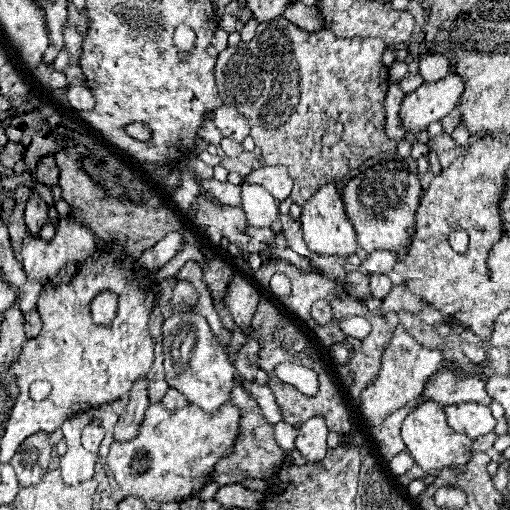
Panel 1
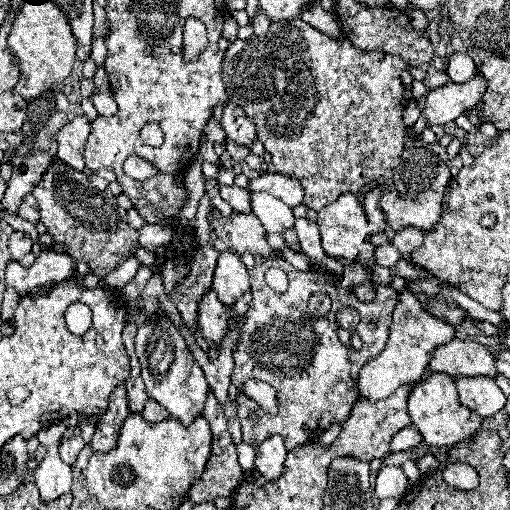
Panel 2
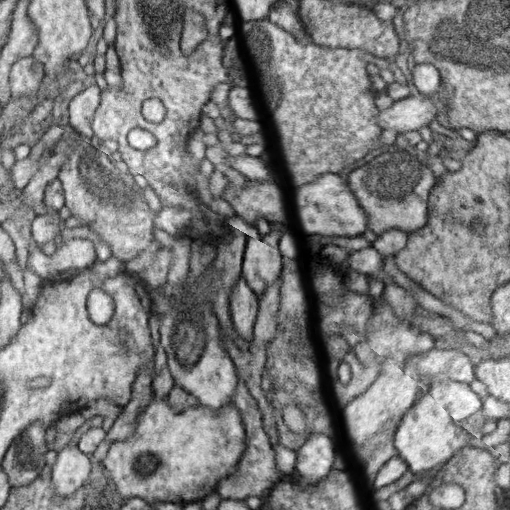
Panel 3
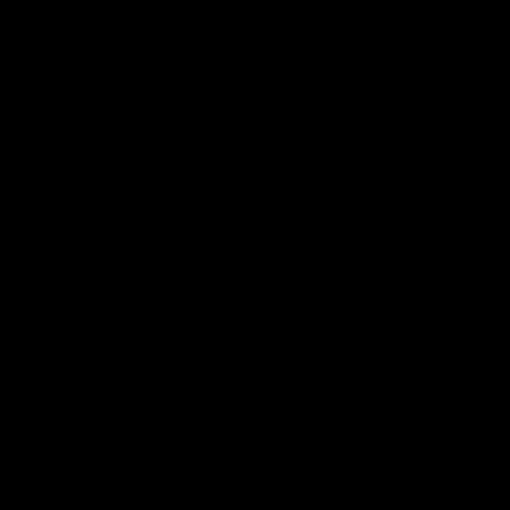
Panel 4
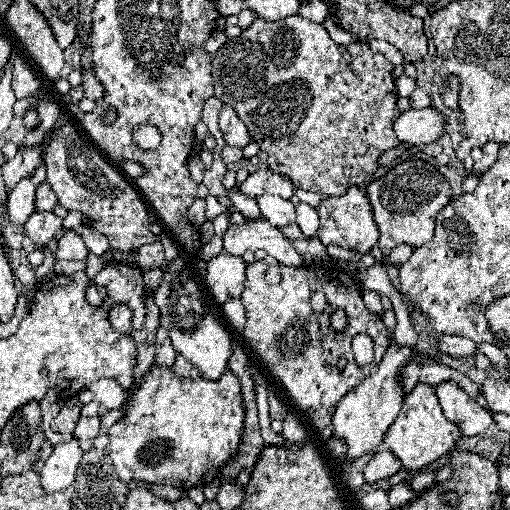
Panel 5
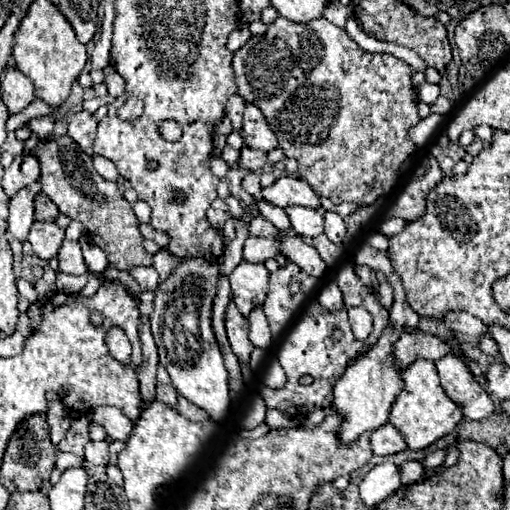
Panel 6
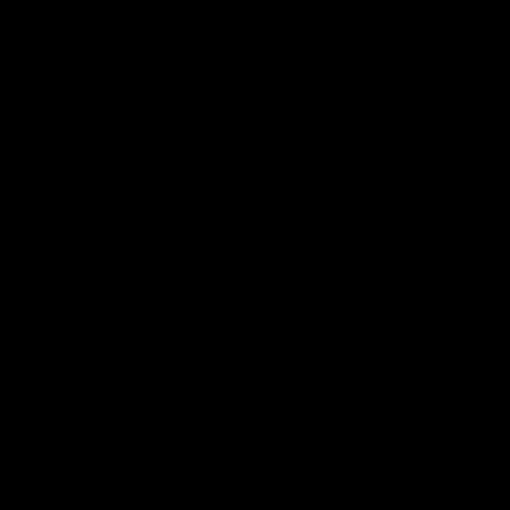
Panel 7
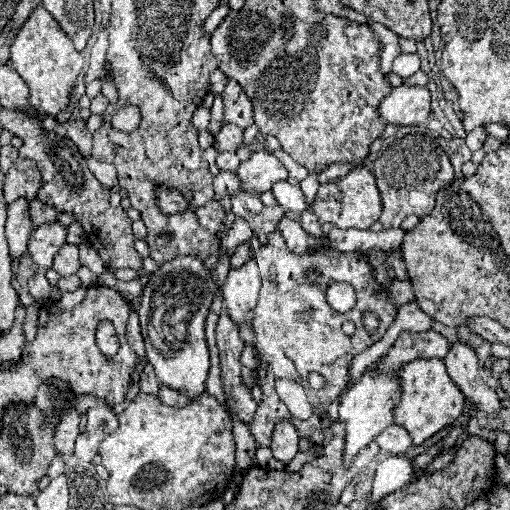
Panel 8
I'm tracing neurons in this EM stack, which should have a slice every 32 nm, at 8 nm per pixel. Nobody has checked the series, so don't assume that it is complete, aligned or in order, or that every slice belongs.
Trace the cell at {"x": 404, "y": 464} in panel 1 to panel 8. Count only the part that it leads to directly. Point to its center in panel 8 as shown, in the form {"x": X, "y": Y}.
{"x": 395, "y": 440}

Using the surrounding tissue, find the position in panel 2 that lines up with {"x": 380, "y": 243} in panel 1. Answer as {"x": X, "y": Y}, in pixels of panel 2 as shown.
{"x": 408, "y": 223}

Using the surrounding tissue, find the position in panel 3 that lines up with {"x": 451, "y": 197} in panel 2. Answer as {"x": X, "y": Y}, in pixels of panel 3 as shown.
{"x": 436, "y": 200}

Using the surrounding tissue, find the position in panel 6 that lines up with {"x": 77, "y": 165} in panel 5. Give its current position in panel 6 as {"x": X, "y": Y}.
{"x": 74, "y": 177}

